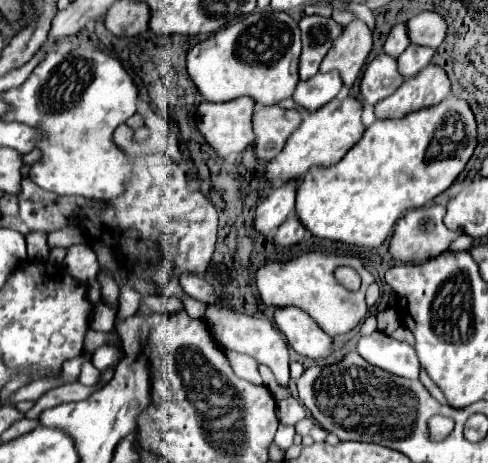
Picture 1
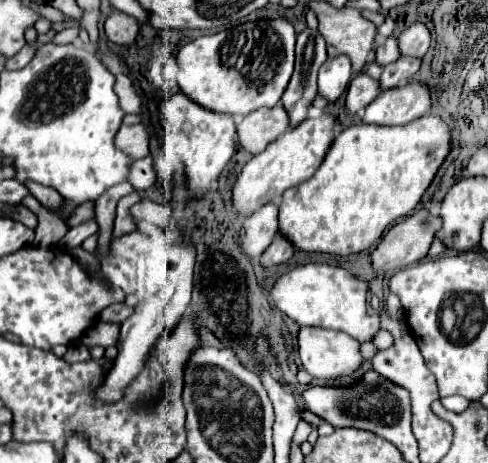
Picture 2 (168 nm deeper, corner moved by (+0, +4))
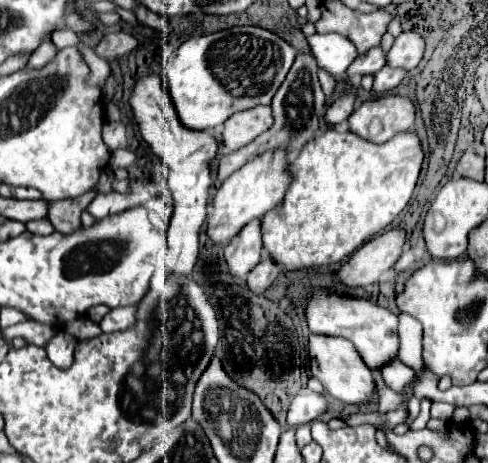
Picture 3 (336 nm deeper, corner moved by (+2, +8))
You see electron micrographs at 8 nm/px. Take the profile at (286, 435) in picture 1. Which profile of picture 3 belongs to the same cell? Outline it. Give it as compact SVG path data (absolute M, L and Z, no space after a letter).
M302 392L298 394L286 414L286 426L288 428L298 428L302 424L308 424L316 420L322 412L326 410L326 398L314 392Z

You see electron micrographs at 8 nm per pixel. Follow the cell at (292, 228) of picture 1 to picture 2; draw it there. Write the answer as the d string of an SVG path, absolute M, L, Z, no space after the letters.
M276 236L274 242L270 244L270 248L260 256L260 266L262 268L270 268L270 266L278 266L284 264L292 258L294 254L294 246L284 238L284 236Z

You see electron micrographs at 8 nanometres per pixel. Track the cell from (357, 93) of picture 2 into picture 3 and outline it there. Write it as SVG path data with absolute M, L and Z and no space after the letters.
M346 94L342 98L338 98L328 110L326 110L326 122L328 124L340 124L344 120L348 120L348 116L354 112L356 106L356 94Z

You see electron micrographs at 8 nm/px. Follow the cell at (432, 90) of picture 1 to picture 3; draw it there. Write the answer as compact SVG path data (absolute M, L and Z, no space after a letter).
M386 94L368 102L362 102L348 118L350 130L364 140L382 144L394 134L412 130L416 118L414 102L406 96Z

